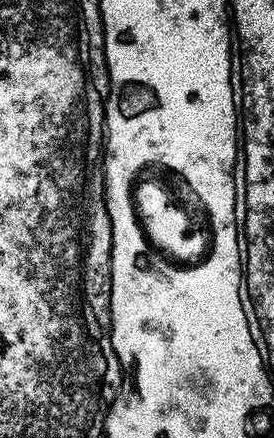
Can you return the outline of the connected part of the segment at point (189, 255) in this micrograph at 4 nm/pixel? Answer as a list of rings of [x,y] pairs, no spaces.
[[[147,165],[145,172],[134,180],[132,217],[136,217],[136,232],[142,239],[143,250],[152,253],[155,262],[164,265],[170,275],[193,272],[198,263],[217,248],[218,227],[206,215],[206,203],[182,209],[182,203],[192,197],[196,187],[187,179],[187,170]]]

